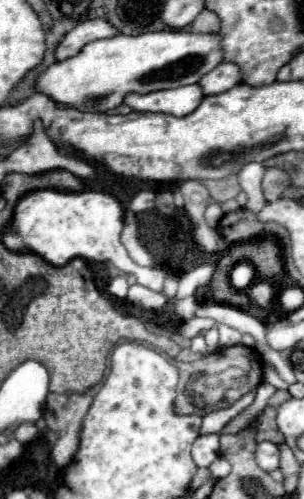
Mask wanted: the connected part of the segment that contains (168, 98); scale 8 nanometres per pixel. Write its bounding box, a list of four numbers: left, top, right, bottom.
[125,85,203,117]

